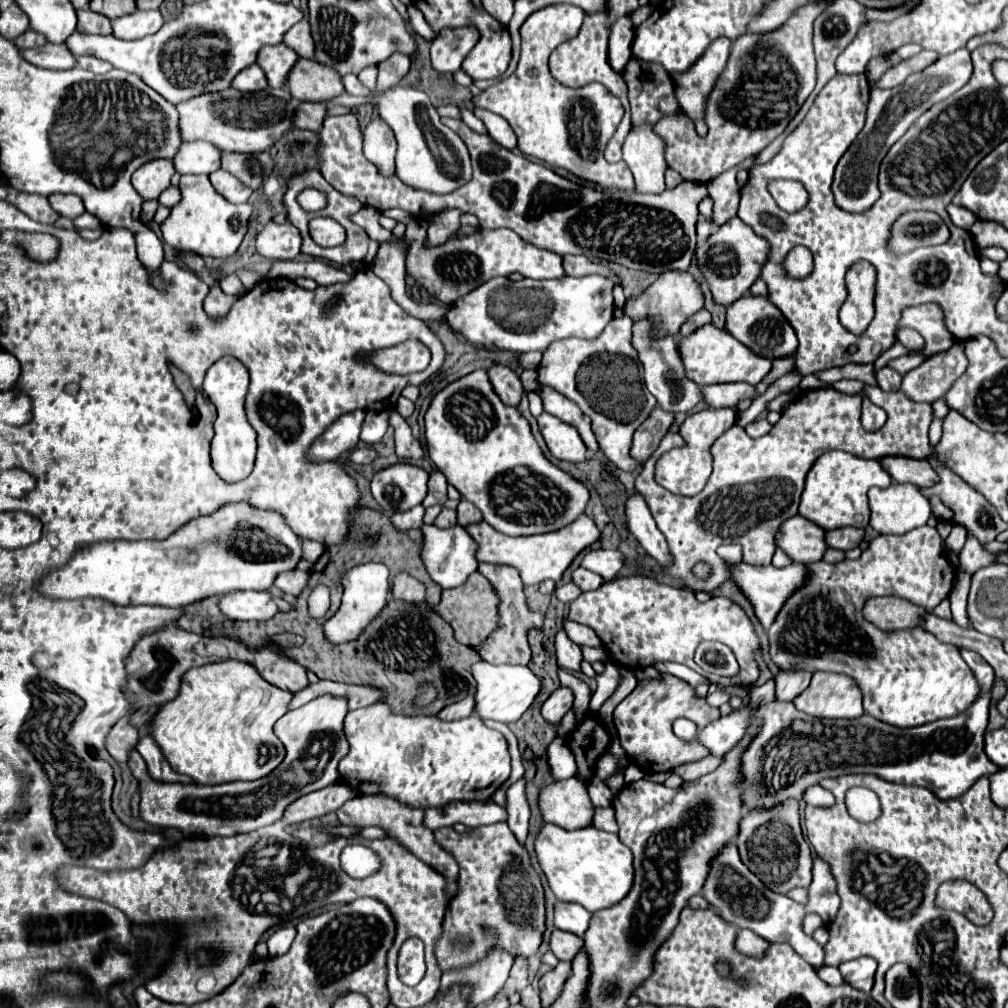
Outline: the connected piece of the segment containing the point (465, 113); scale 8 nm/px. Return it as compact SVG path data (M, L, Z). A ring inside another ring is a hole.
M462 110L462 120L474 130L474 132L478 132L478 134L486 134L486 126L470 112L470 110Z

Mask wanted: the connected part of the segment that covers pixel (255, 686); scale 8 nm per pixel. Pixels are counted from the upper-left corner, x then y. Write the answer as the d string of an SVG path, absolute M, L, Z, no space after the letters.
M214 662L182 676L178 698L158 708L150 734L164 750L172 770L190 776L196 784L258 780L284 760L286 750L272 728L288 710L292 696L266 682L248 662Z

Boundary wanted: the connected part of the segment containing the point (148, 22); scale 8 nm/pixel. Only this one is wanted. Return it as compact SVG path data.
M136 10L124 18L112 22L114 36L120 40L138 40L150 34L156 34L164 24L164 18L158 10Z

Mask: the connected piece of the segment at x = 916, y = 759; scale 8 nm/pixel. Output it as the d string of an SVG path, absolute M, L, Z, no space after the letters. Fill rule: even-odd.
M962 650L964 662L974 672L980 694L978 698L960 714L952 718L942 718L916 728L896 728L884 722L878 722L872 716L860 716L854 720L828 720L808 716L794 708L790 702L770 702L756 710L760 718L764 718L764 726L760 734L752 740L752 746L744 752L744 776L748 778L748 786L744 786L744 804L748 808L756 806L774 806L784 798L802 798L804 790L812 784L818 784L822 778L836 778L842 774L880 774L880 778L890 782L904 782L914 786L928 788L936 798L950 800L962 796L978 778L992 776L1000 768L984 754L984 732L988 724L988 706L990 706L990 688L994 682L994 670L984 662L984 658L972 650Z

